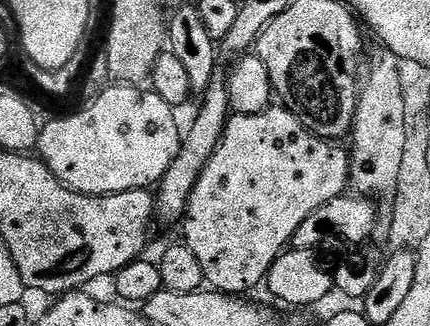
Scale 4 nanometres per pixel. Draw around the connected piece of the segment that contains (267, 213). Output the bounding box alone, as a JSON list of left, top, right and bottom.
[183,106,350,296]

